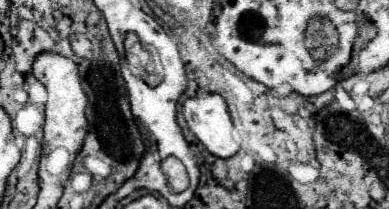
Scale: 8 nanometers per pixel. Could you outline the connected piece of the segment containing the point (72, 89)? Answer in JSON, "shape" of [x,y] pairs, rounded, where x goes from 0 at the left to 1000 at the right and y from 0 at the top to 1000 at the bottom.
{"shape":[[[113,249],[87,297],[87,364],[118,411],[123,488],[118,488],[118,593],[113,593],[113,727],[134,727],[144,699],[170,708],[175,727],[201,727],[211,708],[216,651],[226,641],[226,574],[221,574],[221,450],[206,402],[201,316],[154,258]]]}

